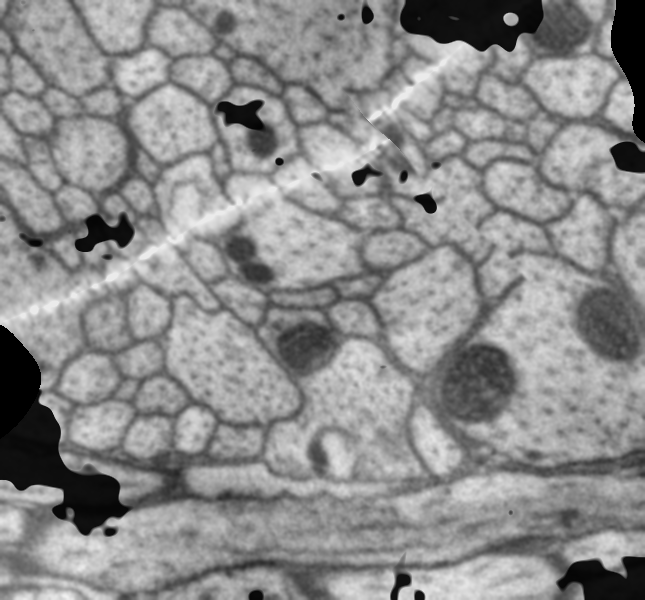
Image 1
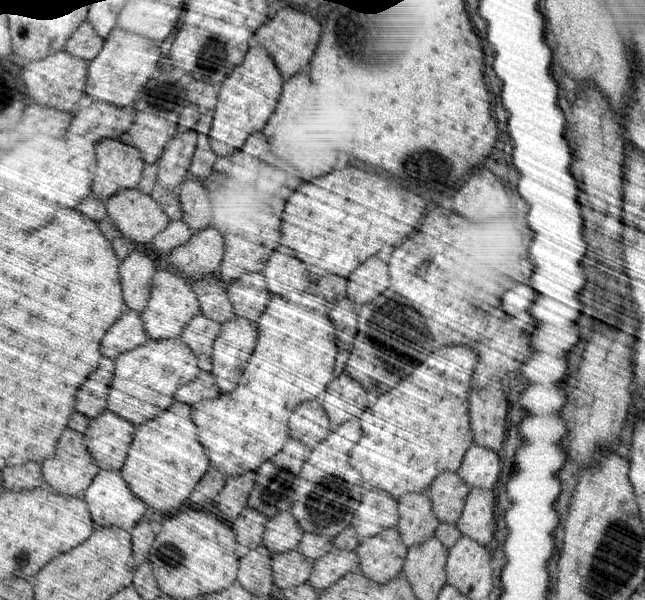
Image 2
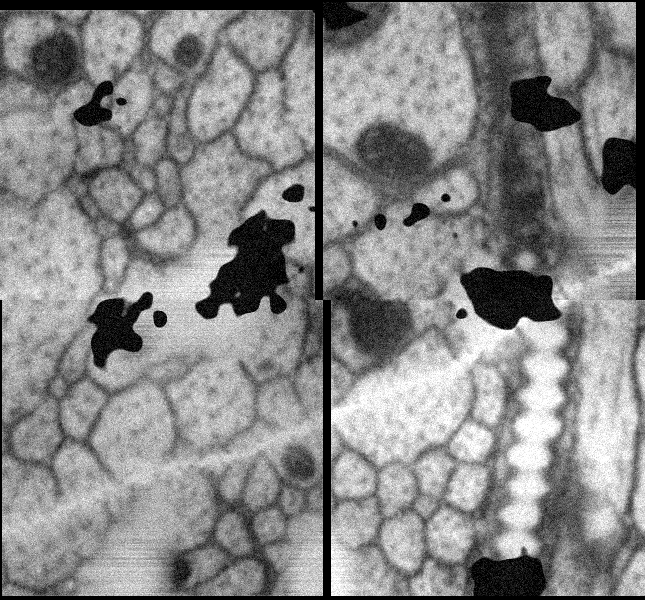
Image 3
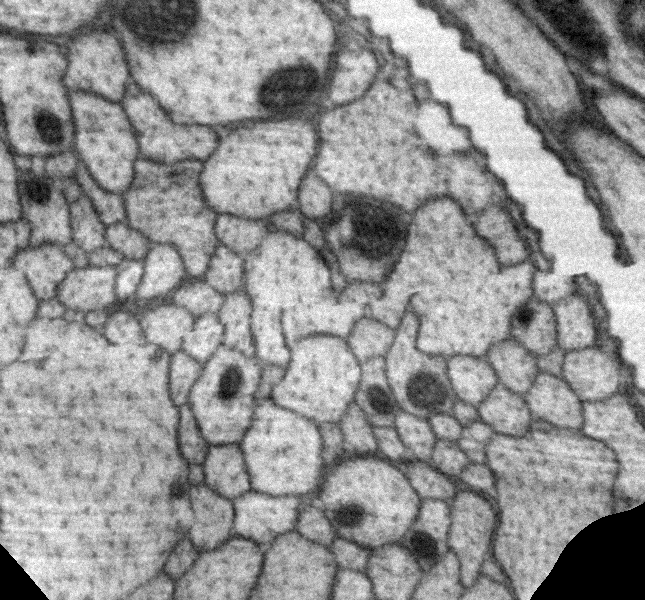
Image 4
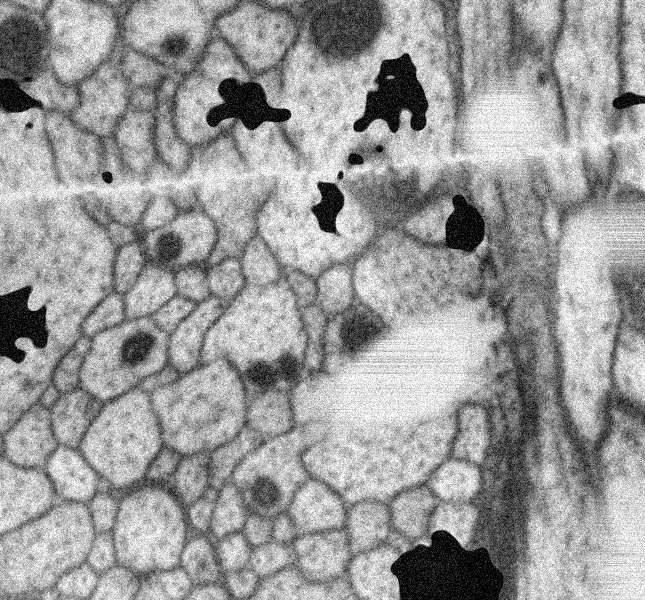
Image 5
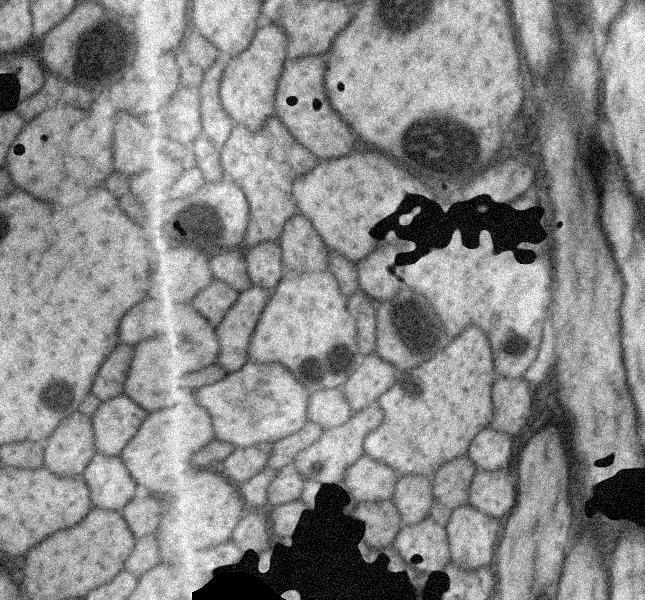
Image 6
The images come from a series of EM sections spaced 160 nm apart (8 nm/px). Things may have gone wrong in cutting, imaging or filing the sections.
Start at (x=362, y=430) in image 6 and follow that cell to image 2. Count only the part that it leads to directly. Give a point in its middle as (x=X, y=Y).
(x=328, y=491)

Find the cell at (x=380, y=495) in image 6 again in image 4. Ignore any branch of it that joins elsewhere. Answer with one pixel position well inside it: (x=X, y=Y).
(x=471, y=377)

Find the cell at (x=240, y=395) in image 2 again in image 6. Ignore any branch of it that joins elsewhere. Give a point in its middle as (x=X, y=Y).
(x=260, y=405)

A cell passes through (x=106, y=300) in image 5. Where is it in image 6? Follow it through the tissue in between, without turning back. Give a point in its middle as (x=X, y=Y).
(x=143, y=322)

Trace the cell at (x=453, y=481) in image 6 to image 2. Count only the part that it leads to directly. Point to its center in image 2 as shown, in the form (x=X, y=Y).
(x=448, y=495)

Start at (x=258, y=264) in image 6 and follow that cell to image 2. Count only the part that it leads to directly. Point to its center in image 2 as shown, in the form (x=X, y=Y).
(x=249, y=295)

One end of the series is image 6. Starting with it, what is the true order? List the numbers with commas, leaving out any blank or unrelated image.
6, 1, 5, 3, 4, 2

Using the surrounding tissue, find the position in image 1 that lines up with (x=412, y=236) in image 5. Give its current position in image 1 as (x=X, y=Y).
(x=417, y=417)

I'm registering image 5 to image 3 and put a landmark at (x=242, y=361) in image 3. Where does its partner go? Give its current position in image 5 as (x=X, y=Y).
(x=241, y=364)

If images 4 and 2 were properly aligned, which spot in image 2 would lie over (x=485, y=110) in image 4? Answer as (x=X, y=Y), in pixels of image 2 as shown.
(x=559, y=320)

